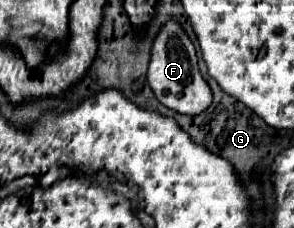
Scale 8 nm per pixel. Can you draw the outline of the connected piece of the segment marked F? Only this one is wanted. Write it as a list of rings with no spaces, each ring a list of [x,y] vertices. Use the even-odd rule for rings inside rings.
[[[171,19],[157,35],[155,43],[153,43],[153,53],[151,53],[151,63],[149,63],[149,73],[147,73],[149,85],[155,93],[155,97],[161,101],[161,105],[165,105],[167,109],[173,109],[177,113],[183,115],[199,115],[203,113],[211,101],[211,89],[207,85],[207,81],[201,77],[199,67],[197,67],[197,55],[195,55],[195,47],[189,41],[187,33],[181,29],[181,25]]]

